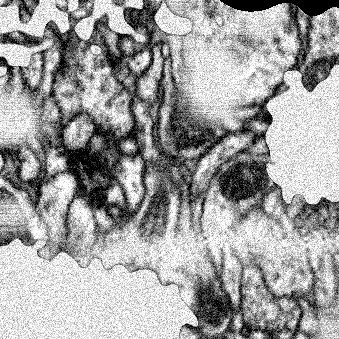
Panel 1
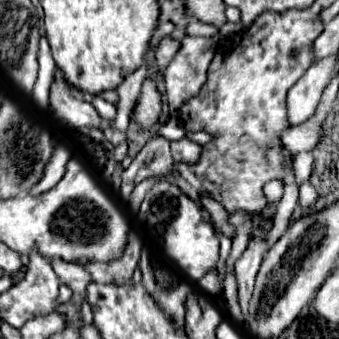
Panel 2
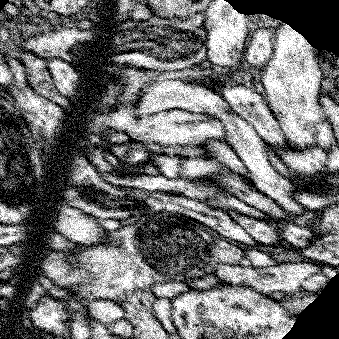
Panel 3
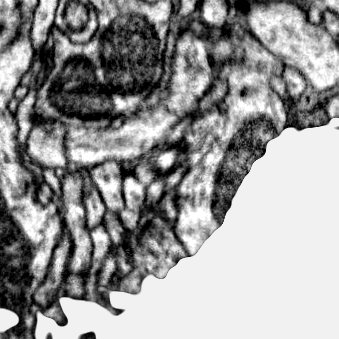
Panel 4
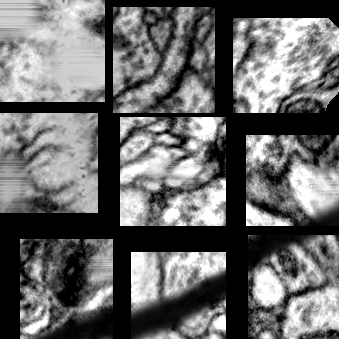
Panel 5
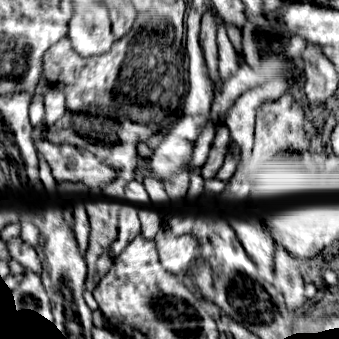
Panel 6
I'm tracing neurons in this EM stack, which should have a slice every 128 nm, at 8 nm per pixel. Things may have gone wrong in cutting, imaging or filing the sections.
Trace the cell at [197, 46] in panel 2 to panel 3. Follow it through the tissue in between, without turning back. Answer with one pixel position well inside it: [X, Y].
[260, 259]

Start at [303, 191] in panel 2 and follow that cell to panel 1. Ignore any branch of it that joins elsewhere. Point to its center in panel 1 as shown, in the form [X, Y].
[31, 168]

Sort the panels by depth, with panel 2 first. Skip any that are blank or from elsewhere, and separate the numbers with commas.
2, 1, 3, 6, 4, 5

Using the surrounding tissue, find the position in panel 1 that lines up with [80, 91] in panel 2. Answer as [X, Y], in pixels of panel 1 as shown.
[246, 117]

